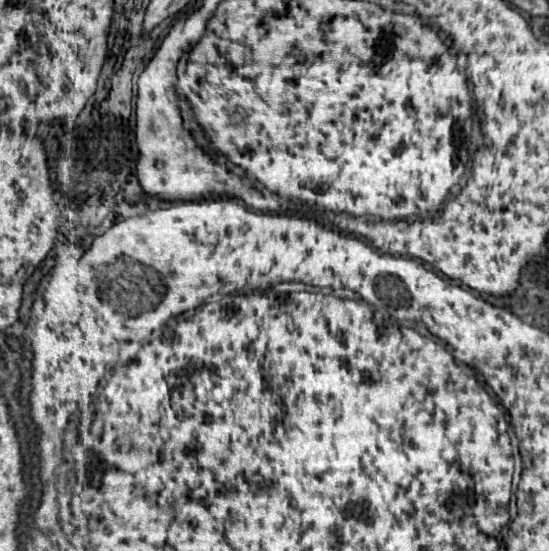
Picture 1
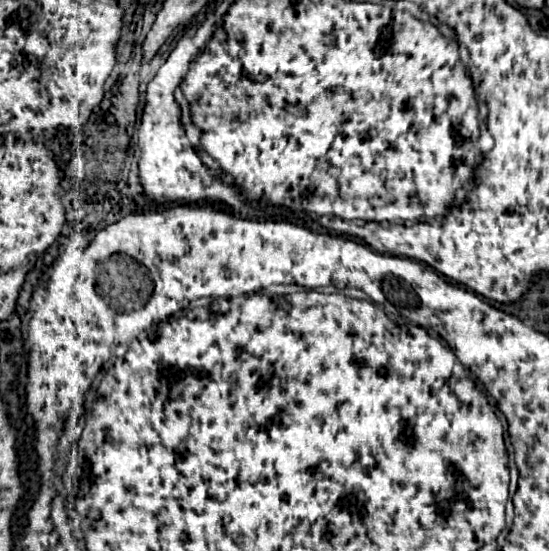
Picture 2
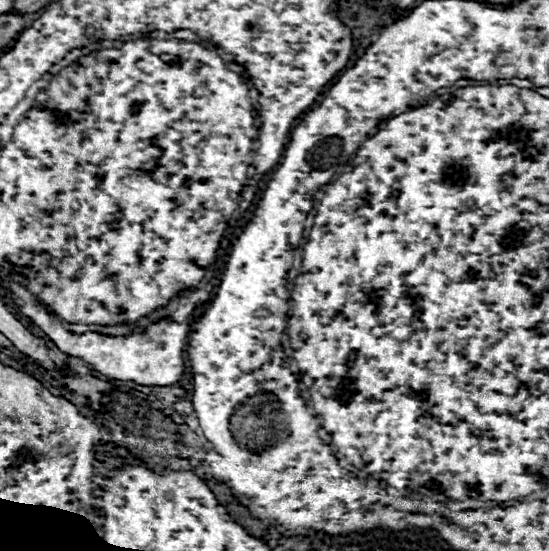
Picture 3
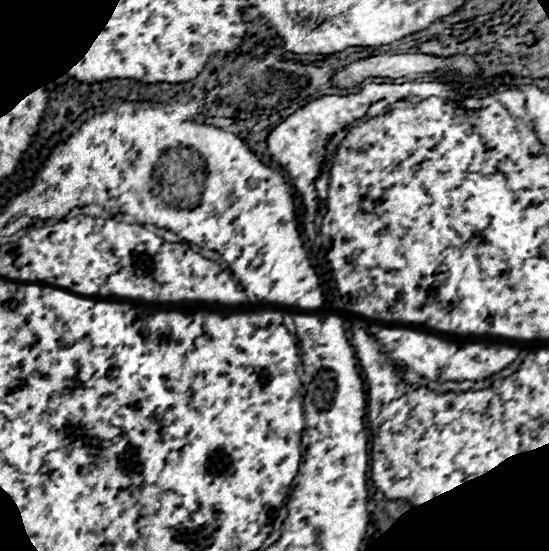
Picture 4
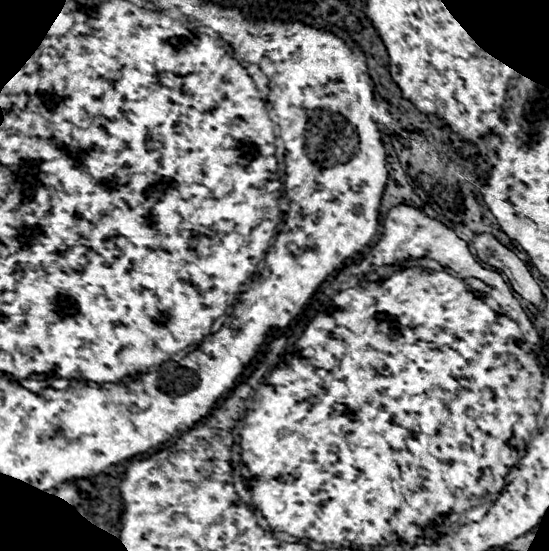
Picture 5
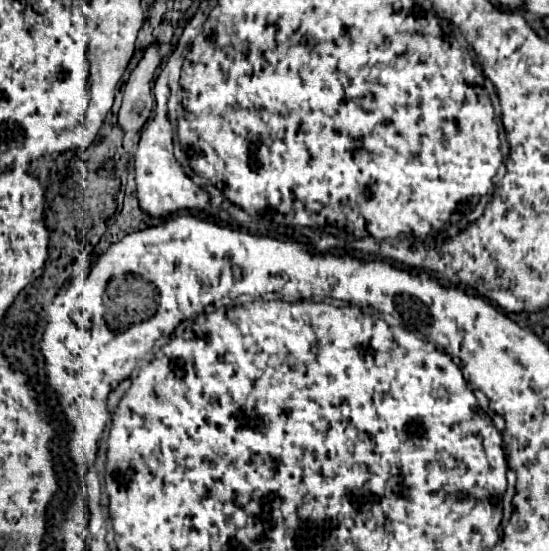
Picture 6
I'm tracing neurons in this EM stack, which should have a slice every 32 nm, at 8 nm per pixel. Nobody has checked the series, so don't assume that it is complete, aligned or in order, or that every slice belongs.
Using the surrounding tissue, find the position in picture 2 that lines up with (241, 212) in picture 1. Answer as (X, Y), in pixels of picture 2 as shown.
(227, 215)

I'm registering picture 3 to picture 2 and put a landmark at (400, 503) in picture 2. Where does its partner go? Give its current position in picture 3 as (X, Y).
(520, 193)

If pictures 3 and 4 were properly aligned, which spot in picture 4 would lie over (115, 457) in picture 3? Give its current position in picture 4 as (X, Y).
(261, 40)

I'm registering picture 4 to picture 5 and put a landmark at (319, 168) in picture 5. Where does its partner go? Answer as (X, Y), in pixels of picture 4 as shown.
(197, 206)

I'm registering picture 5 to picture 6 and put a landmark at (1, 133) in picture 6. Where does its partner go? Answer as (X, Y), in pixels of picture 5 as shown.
(533, 125)

